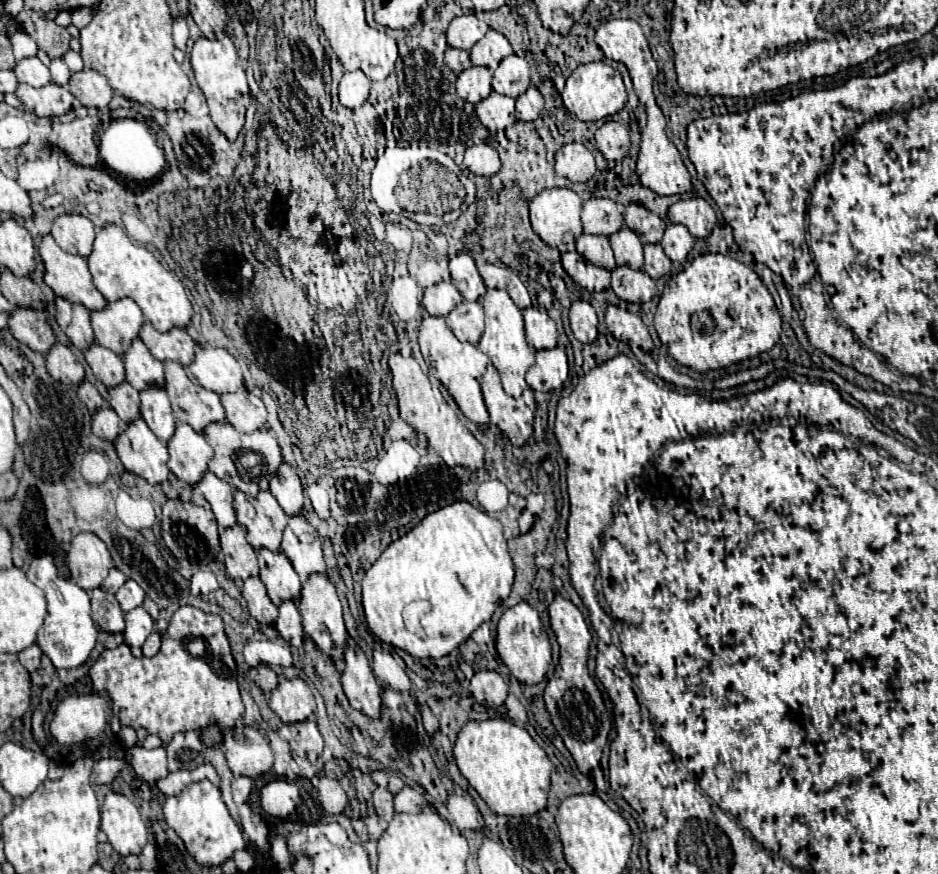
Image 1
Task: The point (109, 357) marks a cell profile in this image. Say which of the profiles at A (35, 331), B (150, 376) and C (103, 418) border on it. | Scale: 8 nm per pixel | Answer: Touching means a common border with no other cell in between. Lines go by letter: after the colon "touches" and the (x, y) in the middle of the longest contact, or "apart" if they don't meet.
A: apart
B: touches (123, 367)
C: apart

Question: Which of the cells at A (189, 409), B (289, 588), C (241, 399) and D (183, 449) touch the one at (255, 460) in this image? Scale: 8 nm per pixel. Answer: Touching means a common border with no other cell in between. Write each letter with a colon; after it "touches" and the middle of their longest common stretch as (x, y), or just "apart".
A: touches (213, 422)
B: apart
C: touches (241, 431)
D: touches (211, 448)

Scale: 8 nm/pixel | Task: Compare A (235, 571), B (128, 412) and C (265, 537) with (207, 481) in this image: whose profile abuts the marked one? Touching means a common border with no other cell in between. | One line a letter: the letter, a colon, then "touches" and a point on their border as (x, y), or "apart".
A: touches (228, 526)
B: apart
C: touches (233, 507)

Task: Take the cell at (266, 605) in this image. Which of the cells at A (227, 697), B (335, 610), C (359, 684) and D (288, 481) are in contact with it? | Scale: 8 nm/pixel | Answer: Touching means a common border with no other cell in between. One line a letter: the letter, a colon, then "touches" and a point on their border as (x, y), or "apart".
A: apart
B: apart
C: apart
D: apart

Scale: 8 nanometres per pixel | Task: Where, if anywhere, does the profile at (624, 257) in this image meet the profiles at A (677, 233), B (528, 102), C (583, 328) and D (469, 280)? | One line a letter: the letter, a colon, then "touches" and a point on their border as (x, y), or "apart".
A: apart
B: apart
C: apart
D: apart

